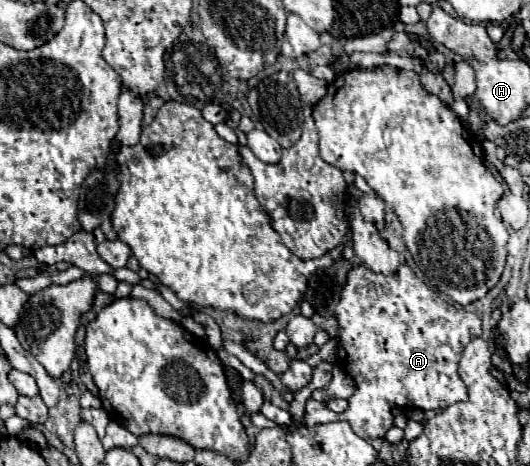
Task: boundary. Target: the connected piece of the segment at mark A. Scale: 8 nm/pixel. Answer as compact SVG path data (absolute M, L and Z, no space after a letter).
M353 263L351 273L341 291L341 301L335 307L335 319L339 323L339 359L345 371L355 379L355 393L349 399L349 407L343 413L331 411L324 403L307 399L303 425L313 427L317 423L347 421L353 431L363 439L385 437L393 423L393 407L417 407L423 411L447 409L457 401L467 401L467 387L457 373L457 363L465 345L481 335L481 319L465 309L457 309L451 301L441 297L417 279L413 269L405 263L391 275L379 275L367 269L363 263Z

